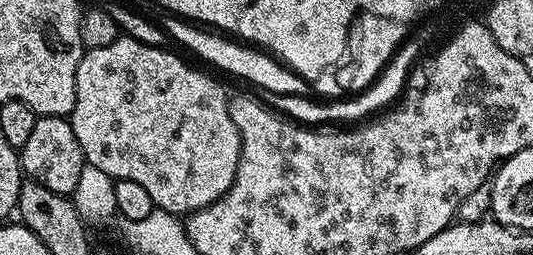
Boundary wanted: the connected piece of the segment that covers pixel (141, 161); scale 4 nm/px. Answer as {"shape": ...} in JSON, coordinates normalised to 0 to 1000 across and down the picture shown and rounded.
{"shape":[[[227,137],[218,149],[214,169],[206,169],[206,184],[184,184],[182,192],[169,192],[159,204],[156,231],[146,247],[146,294],[143,298],[143,384],[139,388],[139,420],[131,447],[131,471],[135,482],[135,510],[139,529],[146,545],[146,576],[154,576],[154,608],[158,612],[163,643],[184,655],[184,671],[199,671],[199,686],[206,686],[218,710],[242,710],[244,718],[261,718],[266,737],[281,761],[287,808],[295,820],[308,820],[313,835],[326,835],[332,843],[351,843],[371,827],[379,812],[386,812],[394,796],[402,796],[417,765],[424,765],[428,737],[443,710],[443,675],[447,671],[447,624],[450,620],[450,533],[447,529],[447,498],[439,498],[439,467],[432,467],[432,420],[428,400],[432,392],[430,369],[420,369],[420,349],[403,318],[398,302],[388,302],[383,286],[373,286],[360,255],[351,255],[341,227],[330,208],[313,208],[313,188],[298,176],[278,176],[272,161],[253,161],[250,145],[238,137]]]}

